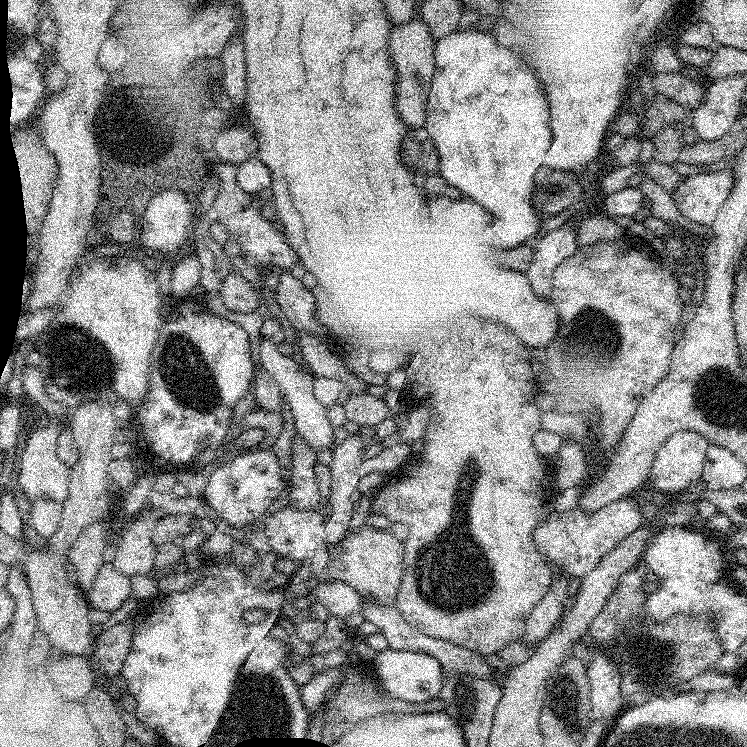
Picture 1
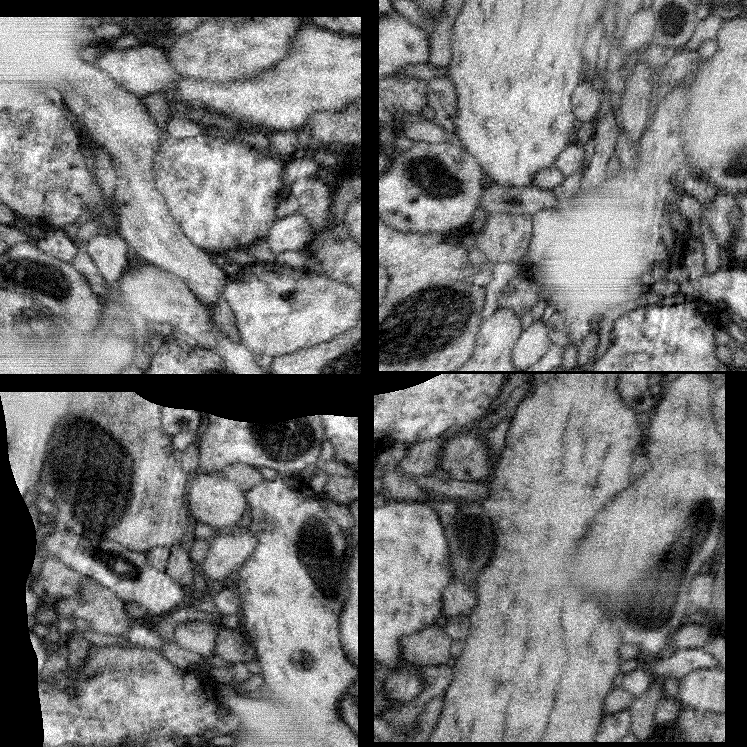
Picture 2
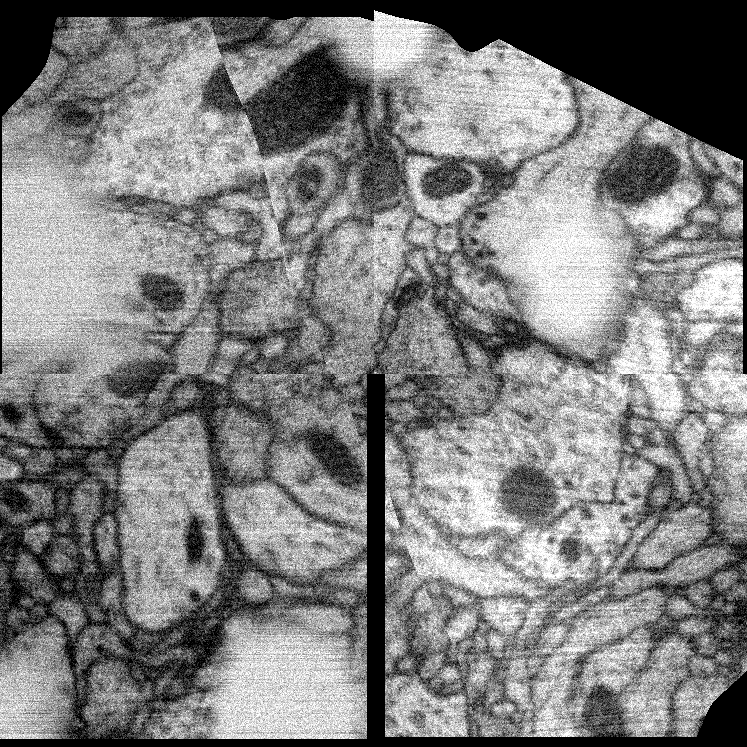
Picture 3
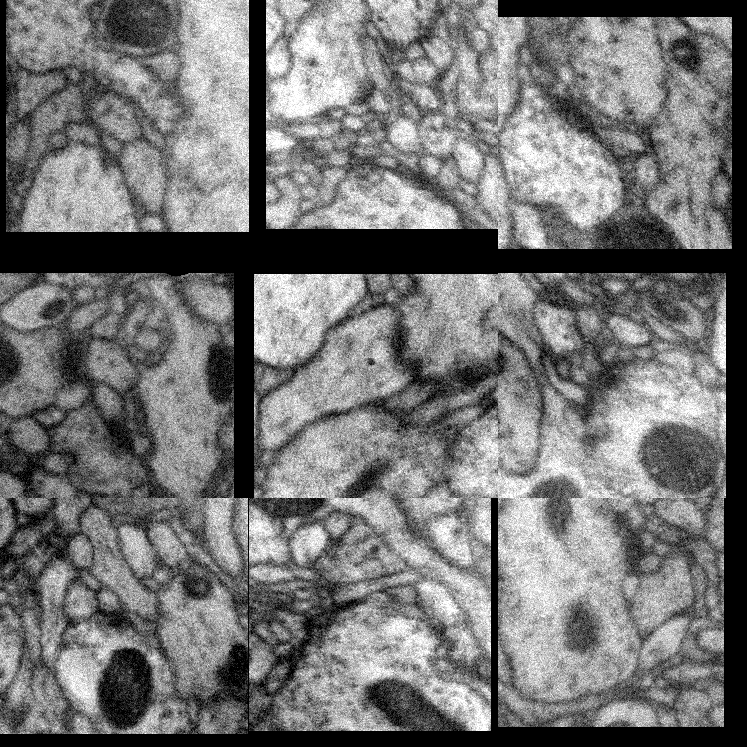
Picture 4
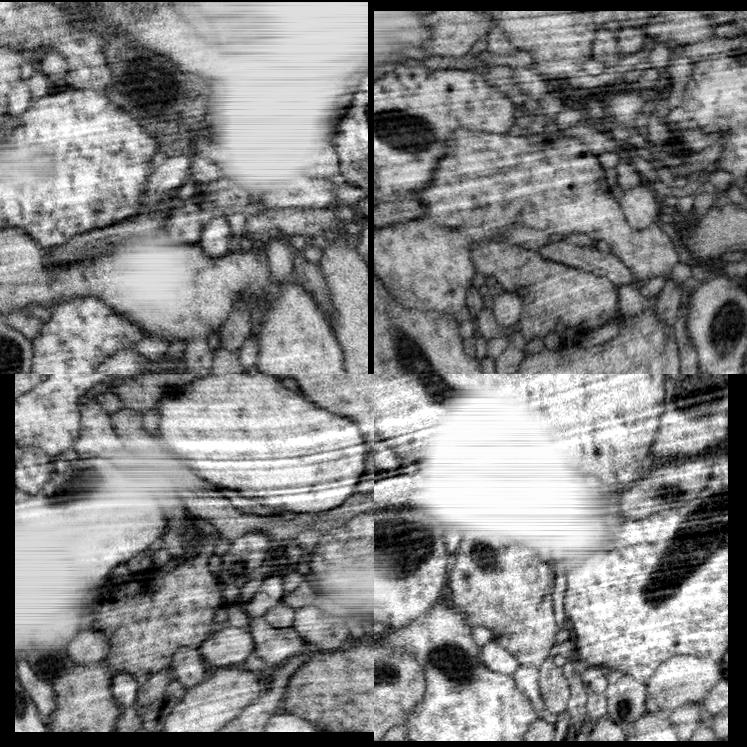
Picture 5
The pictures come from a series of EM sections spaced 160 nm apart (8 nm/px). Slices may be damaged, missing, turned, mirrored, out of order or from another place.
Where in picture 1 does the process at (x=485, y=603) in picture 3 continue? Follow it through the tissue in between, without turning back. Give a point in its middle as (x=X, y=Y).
(x=239, y=296)

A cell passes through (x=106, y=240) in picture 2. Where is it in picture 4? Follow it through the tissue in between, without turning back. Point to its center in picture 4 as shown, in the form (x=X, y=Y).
(x=310, y=540)

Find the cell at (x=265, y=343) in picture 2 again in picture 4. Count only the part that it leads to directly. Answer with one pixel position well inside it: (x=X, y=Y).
(x=437, y=599)

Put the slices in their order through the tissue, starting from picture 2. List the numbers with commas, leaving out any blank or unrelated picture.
2, 1, 4, 5, 3

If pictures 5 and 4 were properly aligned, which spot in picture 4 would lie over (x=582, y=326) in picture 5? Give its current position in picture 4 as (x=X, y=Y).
(x=638, y=582)

